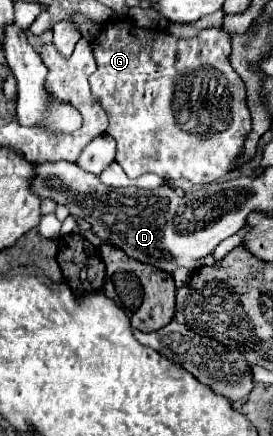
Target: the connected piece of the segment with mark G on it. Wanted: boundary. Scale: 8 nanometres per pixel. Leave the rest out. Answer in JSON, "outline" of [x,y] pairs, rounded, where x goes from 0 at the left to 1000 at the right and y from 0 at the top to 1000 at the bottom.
{"outline":[[[447,44],[447,48],[396,48],[388,62],[352,76],[352,85],[337,94],[337,112],[344,112],[344,135],[352,135],[359,163],[330,177],[330,200],[344,209],[344,222],[374,236],[374,245],[396,259],[396,273],[403,273],[396,305],[432,328],[425,369],[447,378],[447,388],[462,392],[469,406],[513,406],[527,397],[571,397],[601,415],[674,406],[674,411],[696,411],[711,424],[769,424],[791,411],[813,411],[835,397],[872,388],[872,369],[894,360],[894,323],[901,323],[901,314],[923,296],[923,268],[916,268],[916,250],[908,250],[908,236],[901,236],[901,204],[886,195],[886,177],[872,177],[872,167],[857,163],[857,154],[835,140],[842,89],[835,89],[828,76],[806,76],[799,67],[747,67],[703,89],[659,89],[659,85],[637,85],[630,76],[527,67],[527,62],[505,62],[476,44]]]}

